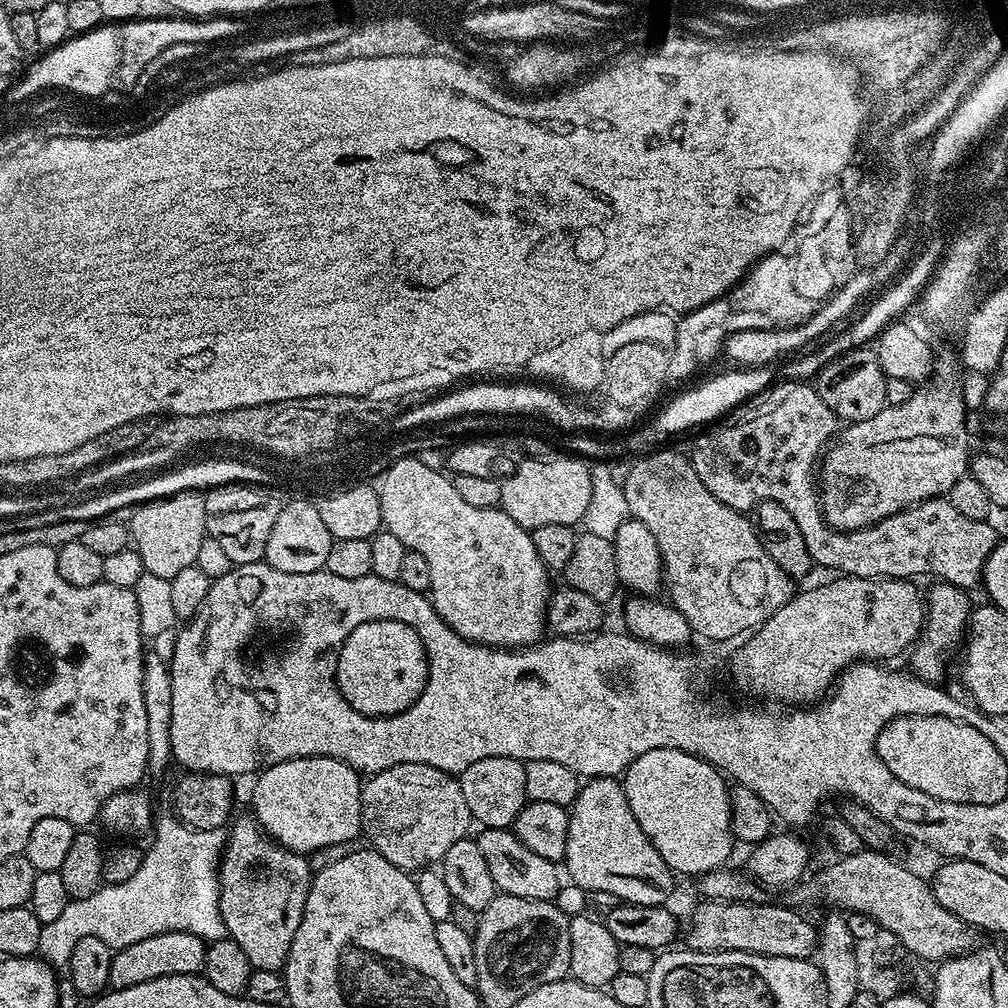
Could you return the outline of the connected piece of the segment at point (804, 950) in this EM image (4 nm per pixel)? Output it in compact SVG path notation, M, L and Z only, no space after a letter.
M700 902L688 924L687 947L693 952L749 952L774 958L809 959L818 943L818 928L791 906L769 902Z

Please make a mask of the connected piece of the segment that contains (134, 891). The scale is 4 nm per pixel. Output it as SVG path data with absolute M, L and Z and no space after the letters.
M159 815L152 830L155 838L150 848L145 849L142 866L138 868L137 873L132 874L126 882L101 885L90 898L69 899L57 921L41 925L37 948L39 959L47 960L53 969L67 969L74 946L82 938L90 937L101 939L114 950L133 945L134 942L140 942L143 938L152 937L154 934L174 930L198 934L208 942L227 939L228 927L221 912L219 871L223 851L228 844L228 833L227 827L198 831L188 827L175 815L162 817Z

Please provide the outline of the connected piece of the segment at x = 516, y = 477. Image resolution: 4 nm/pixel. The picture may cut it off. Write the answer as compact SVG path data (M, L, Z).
M558 456L549 459L521 459L514 472L502 480L499 507L503 508L507 516L514 518L518 526L531 530L538 526L576 526L581 523L590 503L592 469L587 459L584 461L575 460L572 456Z

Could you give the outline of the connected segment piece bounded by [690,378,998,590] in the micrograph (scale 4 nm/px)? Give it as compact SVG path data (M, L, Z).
M781 379L779 382L773 383L767 389L770 398L767 399L767 411L763 415L759 415L757 419L751 420L751 423L741 429L729 429L724 432L713 433L710 430L704 430L699 433L700 437L692 444L692 452L690 451L690 459L694 470L698 474L698 478L702 478L702 486L706 486L706 490L710 490L710 494L714 494L714 498L718 498L718 502L722 502L726 506L730 506L736 512L745 514L751 513L756 505L761 504L764 500L773 500L778 502L778 506L786 506L786 510L790 510L790 514L794 517L794 522L798 522L798 530L802 530L802 538L806 538L806 550L810 554L813 565L824 568L837 568L837 573L846 576L856 576L859 580L878 580L887 578L889 580L906 580L909 578L917 578L916 576L936 576L937 581L952 584L955 588L972 590L972 587L981 583L984 567L990 558L990 554L996 549L998 543L998 535L991 528L988 520L975 520L974 518L966 518L959 510L954 510L954 506L950 506L950 502L946 498L937 498L934 500L924 500L921 504L915 504L913 508L904 508L898 514L882 518L882 522L871 524L869 528L859 528L853 532L837 532L824 521L824 513L820 511L818 503L818 465L822 460L822 449L837 435L838 421L835 414L830 410L830 406L826 406L826 402L822 402L822 398L818 398L815 387L811 383L802 380Z

